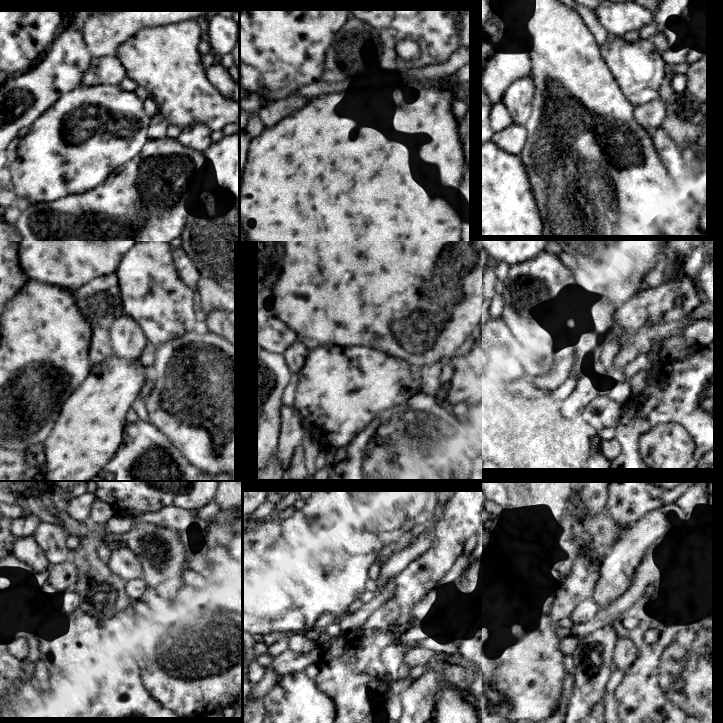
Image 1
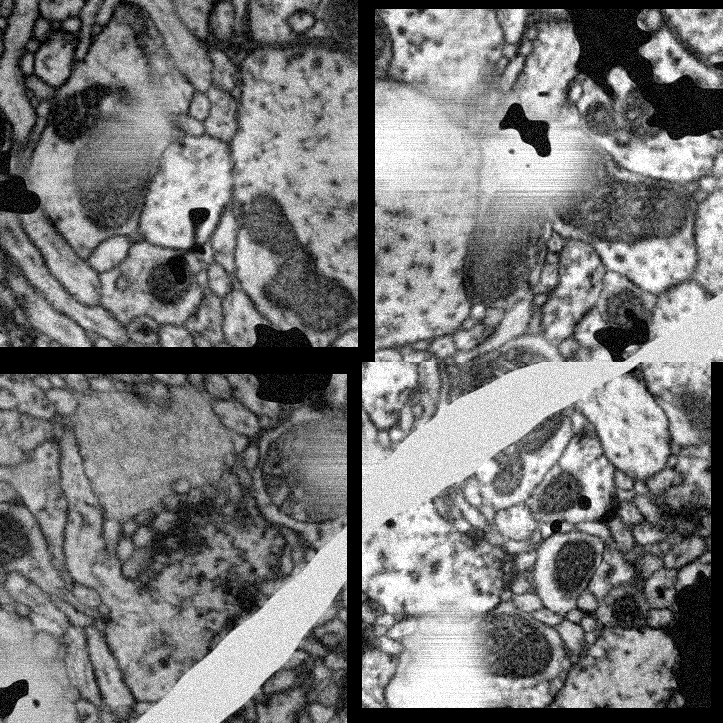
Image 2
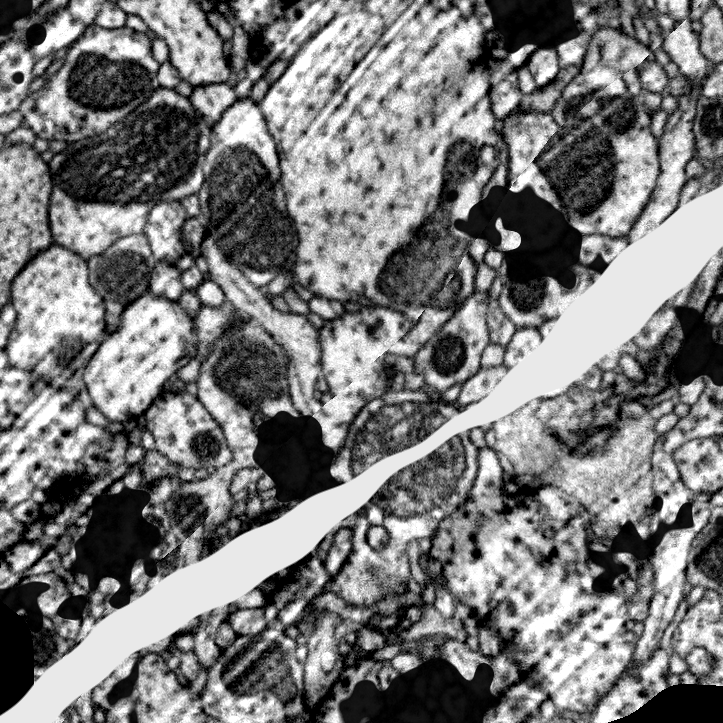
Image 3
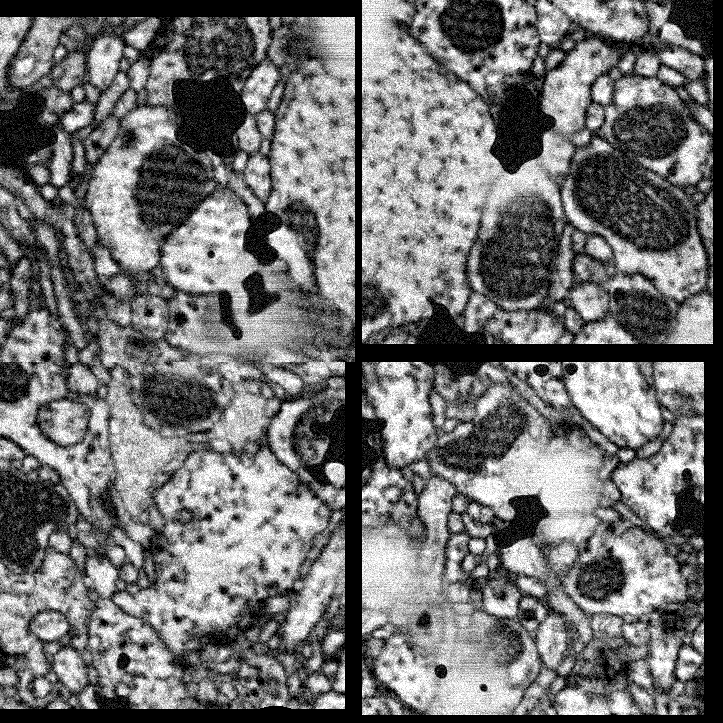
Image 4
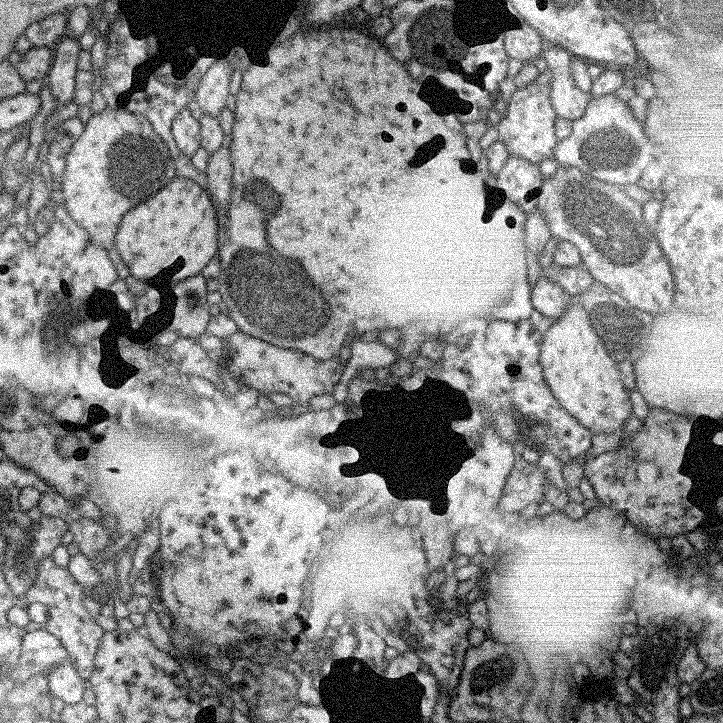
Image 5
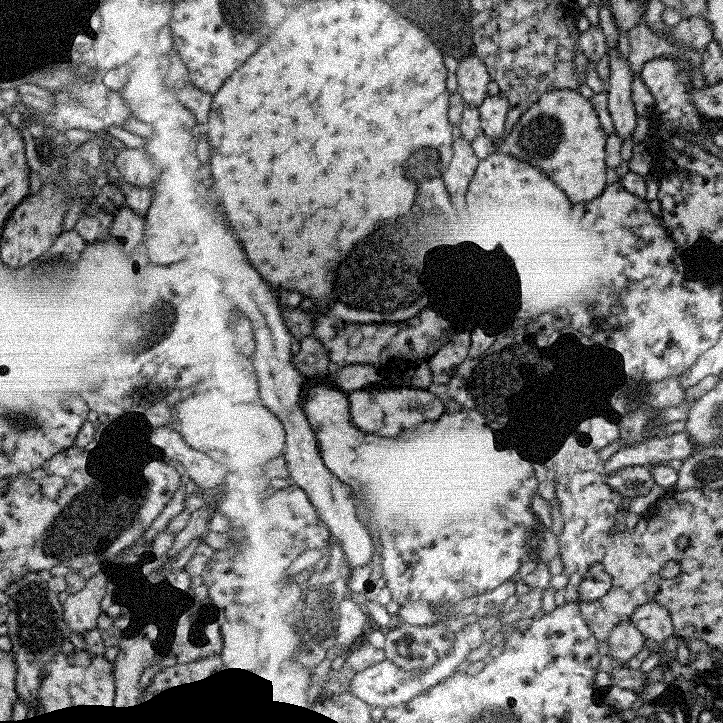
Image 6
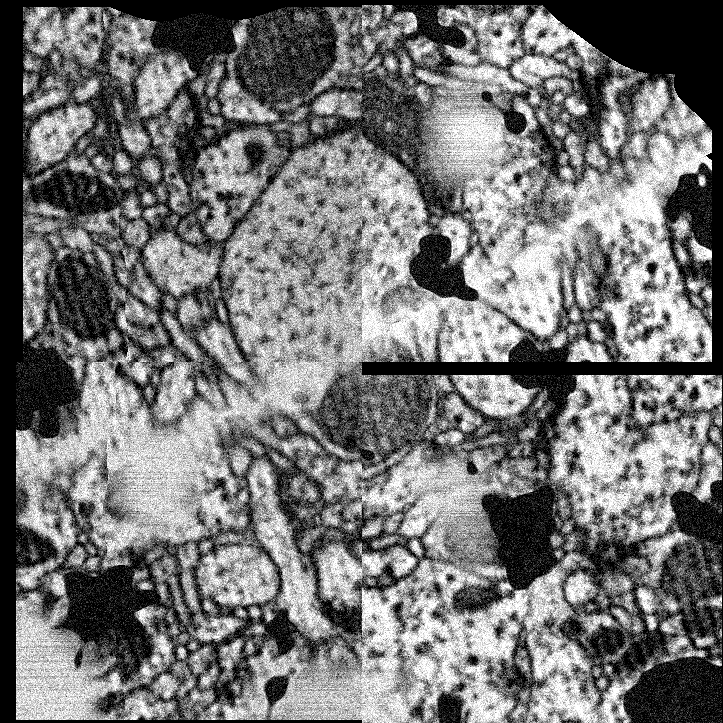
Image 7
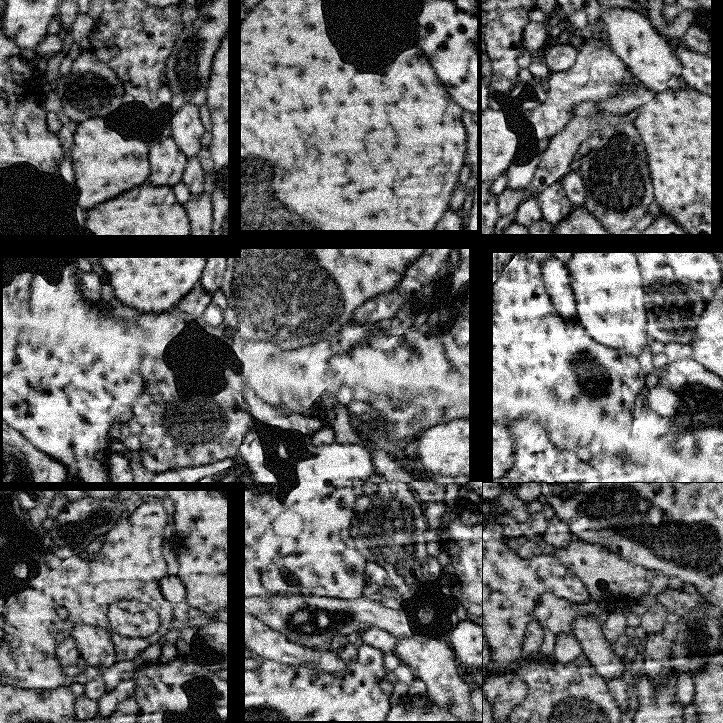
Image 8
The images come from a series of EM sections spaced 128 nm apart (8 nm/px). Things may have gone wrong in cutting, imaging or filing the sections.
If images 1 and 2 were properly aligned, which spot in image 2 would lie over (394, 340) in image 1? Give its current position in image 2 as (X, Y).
(337, 320)

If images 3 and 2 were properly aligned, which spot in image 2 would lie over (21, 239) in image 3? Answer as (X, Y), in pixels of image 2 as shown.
(722, 277)

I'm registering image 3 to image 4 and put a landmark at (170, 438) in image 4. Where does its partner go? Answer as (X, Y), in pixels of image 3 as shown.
(590, 475)

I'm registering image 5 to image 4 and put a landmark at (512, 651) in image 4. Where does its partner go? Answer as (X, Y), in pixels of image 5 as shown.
(515, 661)

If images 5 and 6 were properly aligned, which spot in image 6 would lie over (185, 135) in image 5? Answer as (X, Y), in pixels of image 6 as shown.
(494, 107)

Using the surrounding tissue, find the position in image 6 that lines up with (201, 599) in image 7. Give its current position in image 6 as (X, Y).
(209, 443)

